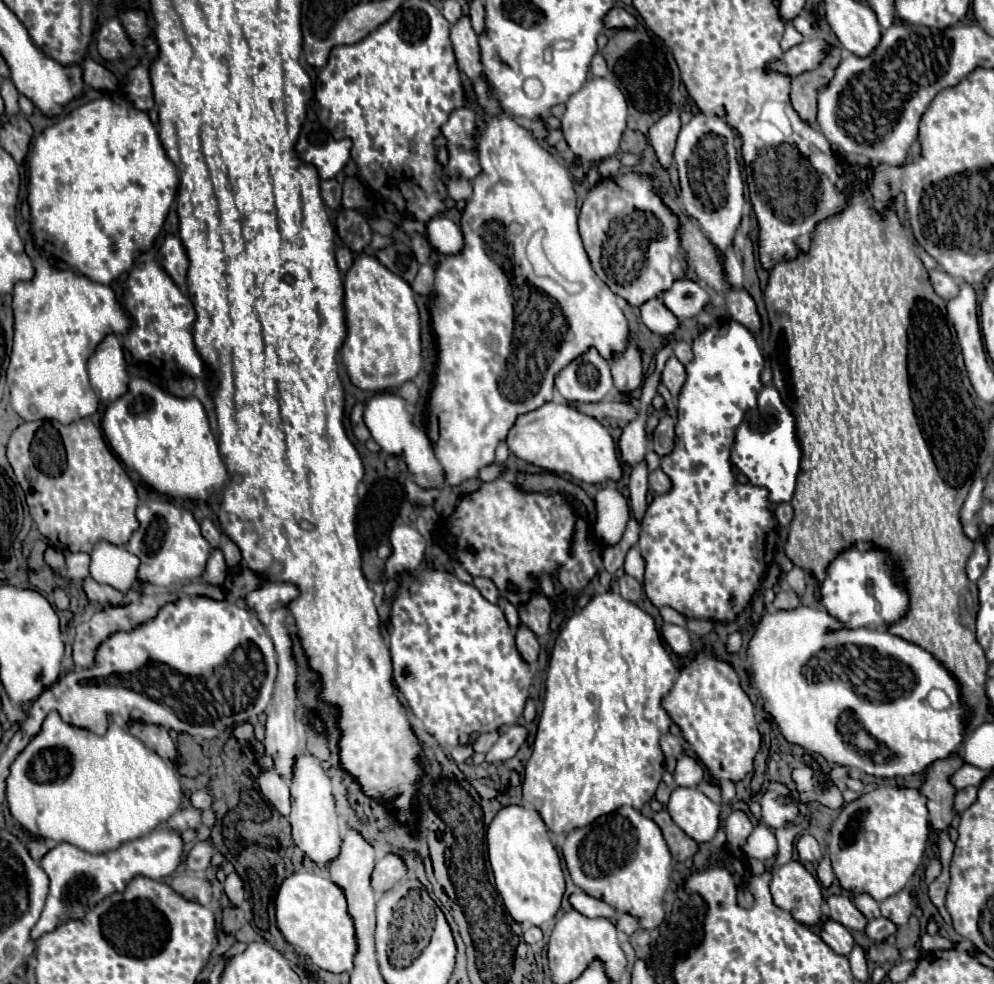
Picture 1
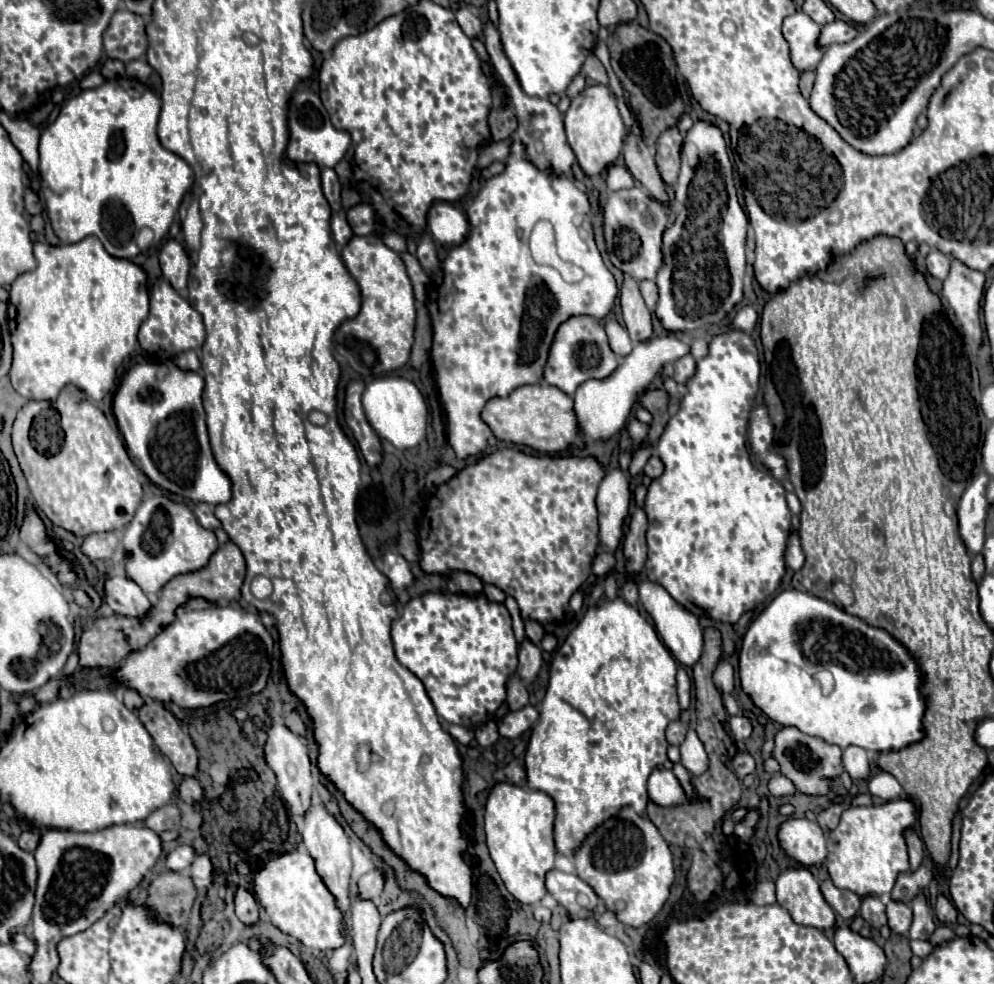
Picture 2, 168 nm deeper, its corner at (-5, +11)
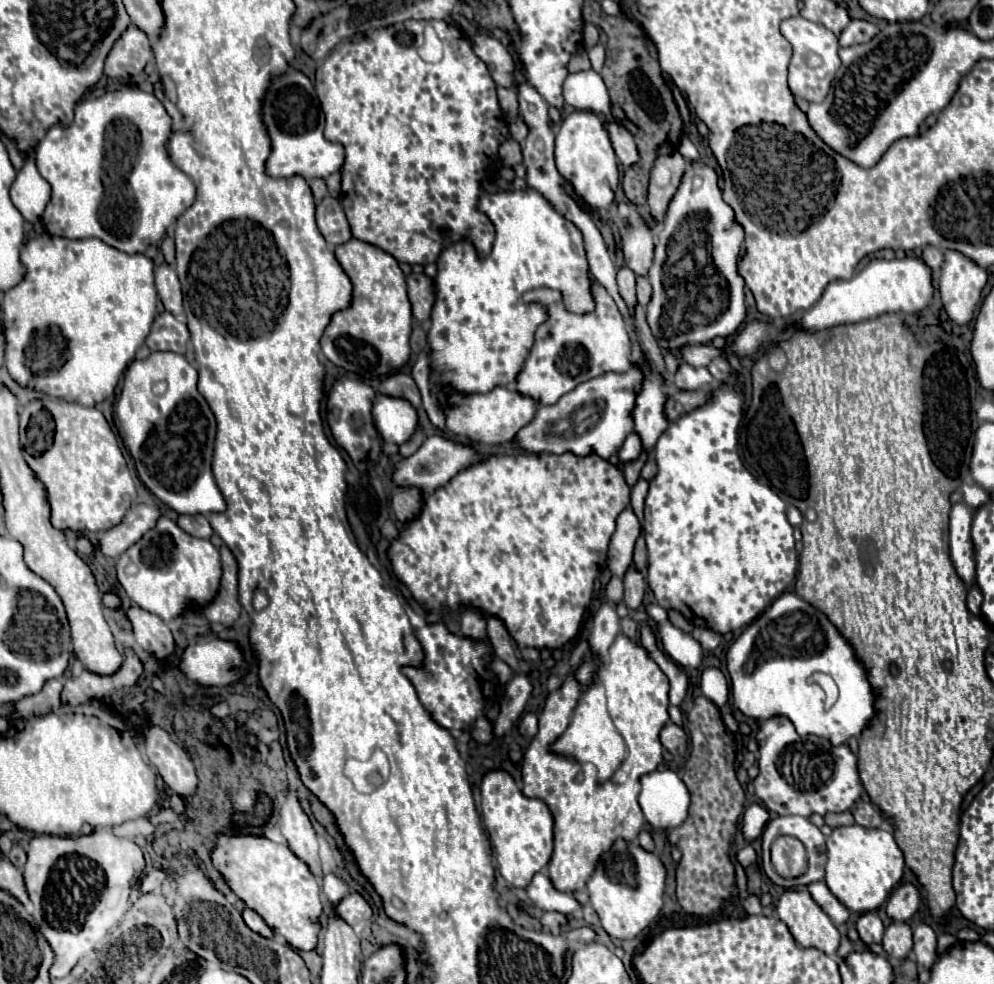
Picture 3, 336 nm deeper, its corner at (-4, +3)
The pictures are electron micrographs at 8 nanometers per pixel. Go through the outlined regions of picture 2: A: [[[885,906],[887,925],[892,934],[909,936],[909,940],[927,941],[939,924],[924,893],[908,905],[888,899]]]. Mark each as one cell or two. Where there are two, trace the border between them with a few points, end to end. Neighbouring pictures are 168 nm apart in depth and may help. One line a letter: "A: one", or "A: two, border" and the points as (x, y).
A: two, border (909, 904), (912, 912), (911, 924), (908, 929), (909, 935)

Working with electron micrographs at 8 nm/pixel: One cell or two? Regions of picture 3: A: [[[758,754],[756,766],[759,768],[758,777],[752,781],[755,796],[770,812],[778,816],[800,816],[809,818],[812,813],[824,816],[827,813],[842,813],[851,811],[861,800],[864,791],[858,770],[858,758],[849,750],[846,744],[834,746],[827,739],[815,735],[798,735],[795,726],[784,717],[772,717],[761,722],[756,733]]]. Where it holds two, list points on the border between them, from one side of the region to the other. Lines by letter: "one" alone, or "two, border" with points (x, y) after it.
A: one

